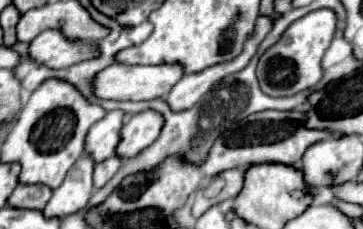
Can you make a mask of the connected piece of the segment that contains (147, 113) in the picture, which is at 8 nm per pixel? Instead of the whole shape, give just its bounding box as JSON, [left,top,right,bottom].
[116,110,164,158]

